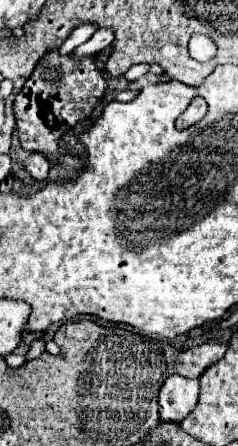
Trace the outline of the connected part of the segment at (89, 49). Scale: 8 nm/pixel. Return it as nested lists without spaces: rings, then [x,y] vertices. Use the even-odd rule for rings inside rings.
[[[99,28],[87,42],[74,49],[73,58],[94,55],[111,45],[114,39],[115,34],[112,29]]]

